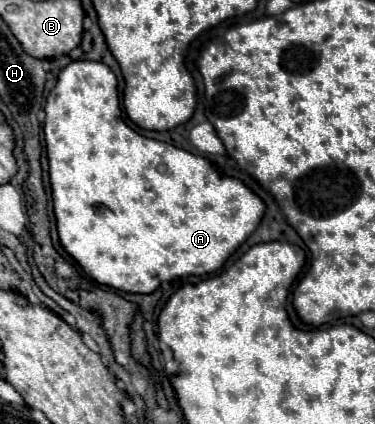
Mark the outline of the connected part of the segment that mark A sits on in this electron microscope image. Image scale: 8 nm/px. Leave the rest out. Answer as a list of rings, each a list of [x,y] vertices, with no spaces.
[[[77,60],[77,62],[71,62],[69,66],[65,66],[59,72],[57,84],[51,90],[51,94],[47,98],[47,104],[45,104],[43,134],[45,134],[45,146],[47,146],[49,182],[51,182],[53,212],[55,212],[55,218],[57,218],[59,242],[61,242],[63,250],[81,266],[81,270],[89,278],[93,278],[95,282],[99,282],[103,286],[109,286],[109,288],[115,288],[115,290],[121,290],[121,292],[129,292],[129,294],[151,294],[151,292],[155,292],[159,288],[161,282],[183,278],[183,276],[211,274],[211,272],[219,270],[223,266],[223,262],[247,240],[247,236],[257,228],[257,224],[259,224],[259,220],[261,220],[261,216],[265,212],[265,204],[261,202],[259,196],[255,196],[239,180],[219,176],[219,172],[215,170],[215,166],[209,160],[205,160],[201,156],[195,156],[191,152],[185,152],[181,148],[175,148],[171,144],[157,142],[157,140],[151,140],[151,138],[143,138],[135,130],[131,130],[121,118],[117,78],[109,70],[109,66],[105,66],[101,62],[91,62],[91,60],[81,62],[81,60]]]

